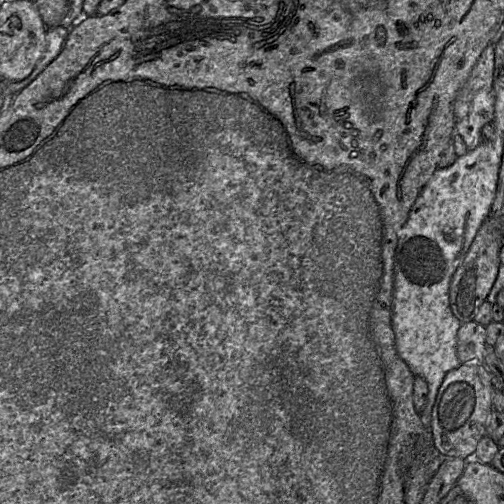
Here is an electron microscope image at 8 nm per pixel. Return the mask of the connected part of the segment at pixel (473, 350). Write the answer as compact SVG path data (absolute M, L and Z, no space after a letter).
M475 320L462 323L457 332L457 356L462 364L484 363L486 326Z

